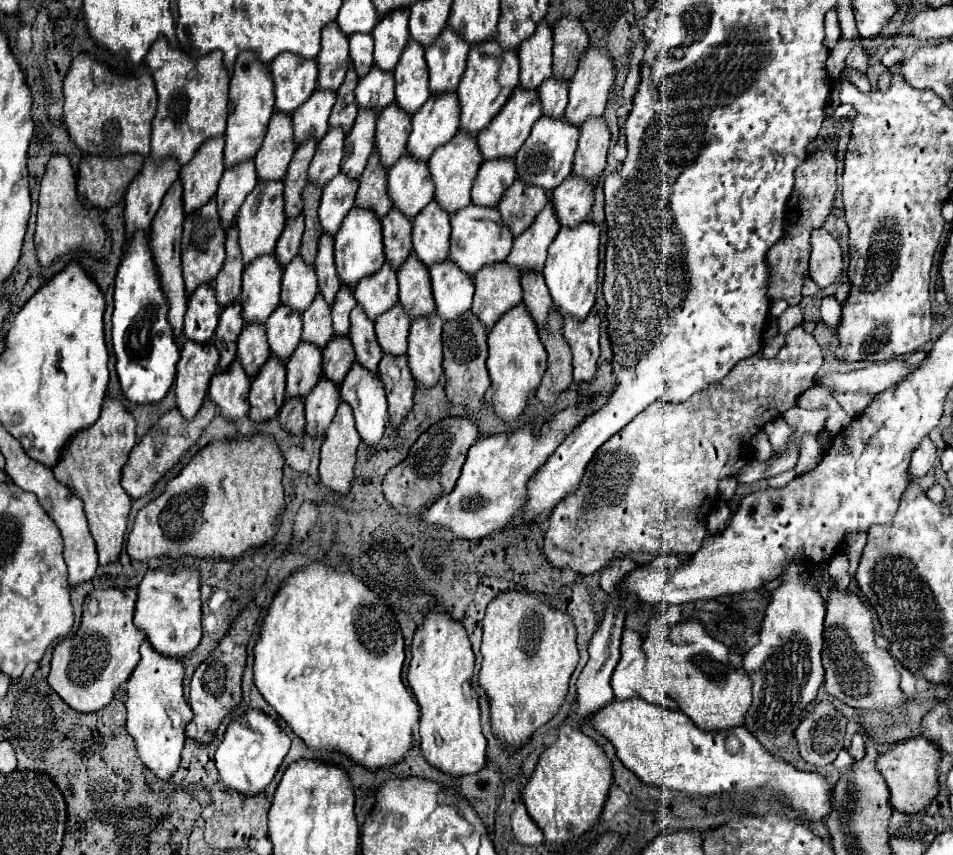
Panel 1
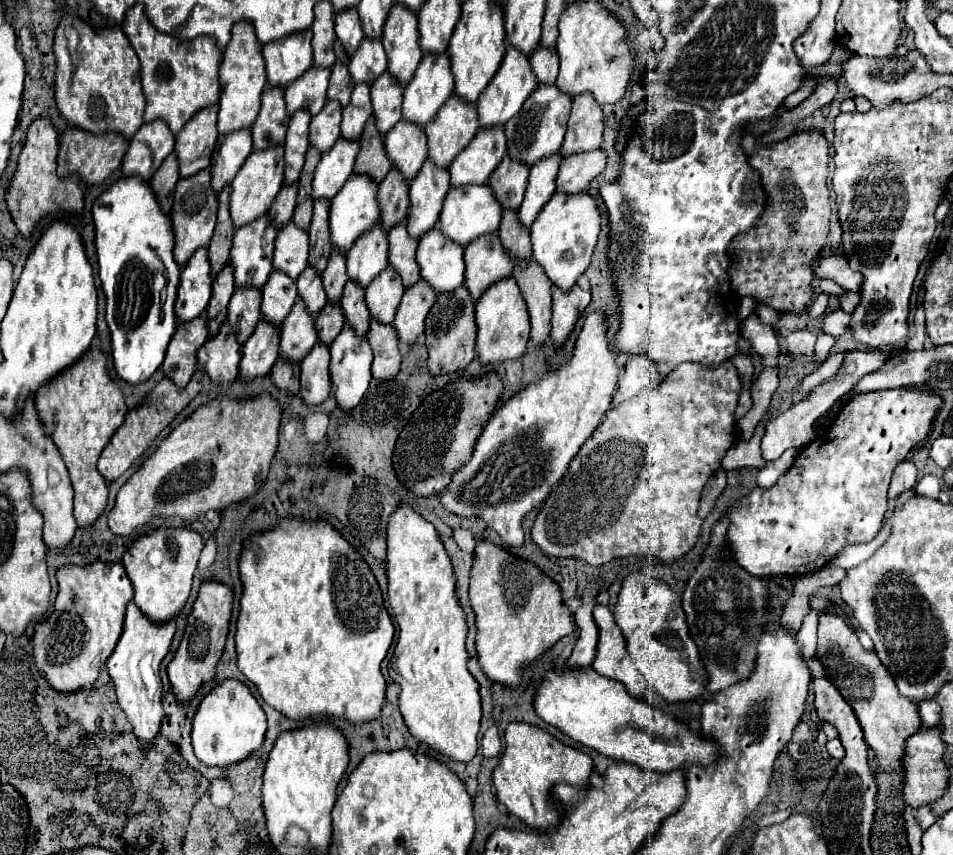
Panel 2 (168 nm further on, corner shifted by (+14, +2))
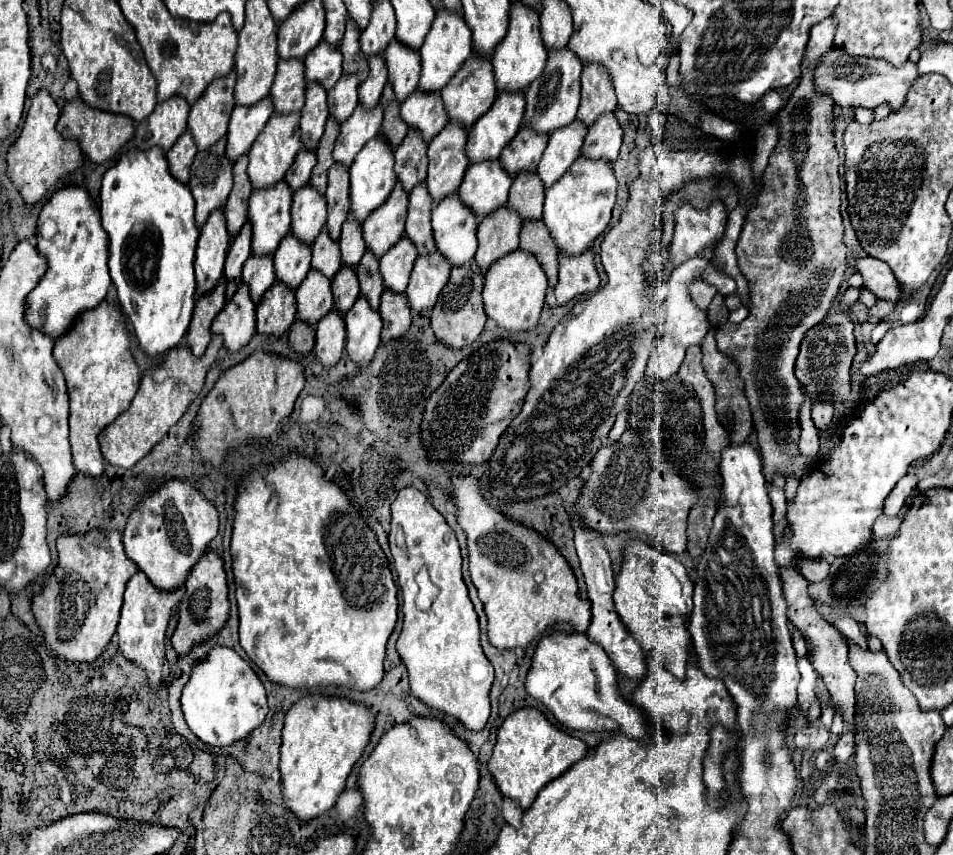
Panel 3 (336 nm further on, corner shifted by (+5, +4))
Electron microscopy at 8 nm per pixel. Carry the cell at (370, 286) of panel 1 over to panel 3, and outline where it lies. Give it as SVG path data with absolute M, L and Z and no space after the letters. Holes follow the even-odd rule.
M397 181L395 193L391 193L391 197L387 197L387 205L379 205L379 209L375 209L375 213L371 213L371 217L367 217L367 221L363 221L363 239L367 243L367 249L371 249L377 257L383 257L387 253L387 249L403 237L405 219L407 219L407 201L409 201L409 193Z

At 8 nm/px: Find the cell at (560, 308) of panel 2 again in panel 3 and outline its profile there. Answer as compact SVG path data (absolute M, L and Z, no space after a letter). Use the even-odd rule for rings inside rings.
M593 249L579 253L579 257L559 255L559 281L555 285L557 305L565 305L579 293L591 293L599 289L599 275L593 265Z

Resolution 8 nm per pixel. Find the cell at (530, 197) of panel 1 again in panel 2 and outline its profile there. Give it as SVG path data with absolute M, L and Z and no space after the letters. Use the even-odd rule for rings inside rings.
M506 157L496 167L494 175L490 175L488 185L502 209L518 211L522 205L522 199L524 199L526 181L528 181L528 167Z

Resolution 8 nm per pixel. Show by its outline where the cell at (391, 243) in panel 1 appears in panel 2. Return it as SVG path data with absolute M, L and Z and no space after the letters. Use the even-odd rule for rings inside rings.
M392 169L382 185L378 187L378 207L380 207L380 225L388 233L408 215L408 185L402 175Z

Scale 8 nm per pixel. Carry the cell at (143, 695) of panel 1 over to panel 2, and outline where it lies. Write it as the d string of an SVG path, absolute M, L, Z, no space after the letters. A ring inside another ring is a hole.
M130 601L128 611L126 611L122 637L120 637L114 653L106 661L110 679L112 679L114 689L116 689L118 705L124 711L124 715L128 717L138 741L142 741L146 745L152 745L152 741L156 739L160 725L162 725L164 709L162 709L160 663L170 651L172 637L174 637L174 621L164 623L164 625L150 623L150 619L146 619L142 615L142 611Z

